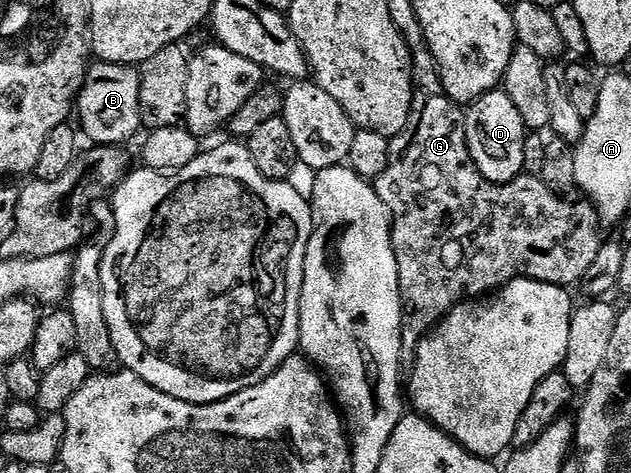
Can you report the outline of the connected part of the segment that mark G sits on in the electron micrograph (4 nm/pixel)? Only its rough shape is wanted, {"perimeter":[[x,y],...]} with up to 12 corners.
{"perimeter":[[418,92],[372,185],[390,207],[400,364],[514,278],[581,283],[589,201],[489,182],[463,107]]}

